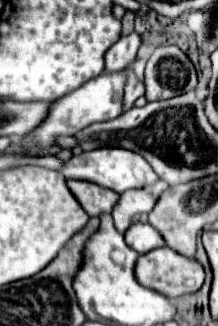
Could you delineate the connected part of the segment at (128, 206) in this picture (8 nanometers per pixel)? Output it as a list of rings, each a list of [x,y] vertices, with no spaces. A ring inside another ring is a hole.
[[[155,181],[153,185],[147,185],[143,189],[131,189],[127,193],[121,193],[111,215],[115,221],[115,227],[119,233],[125,233],[133,221],[135,215],[145,215],[149,209],[153,209],[153,201],[167,189],[169,185],[165,181]]]

